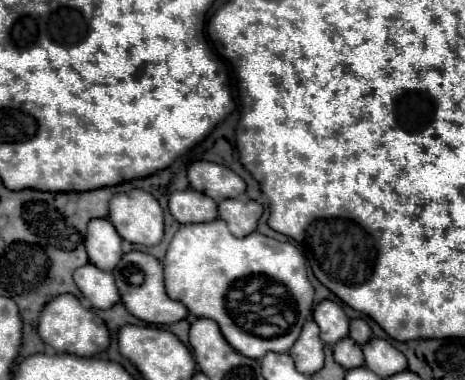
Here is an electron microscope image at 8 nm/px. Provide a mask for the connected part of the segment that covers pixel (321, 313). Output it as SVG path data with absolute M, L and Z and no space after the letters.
M321 301L313 311L313 319L321 329L323 343L335 345L349 333L349 317L335 301Z

